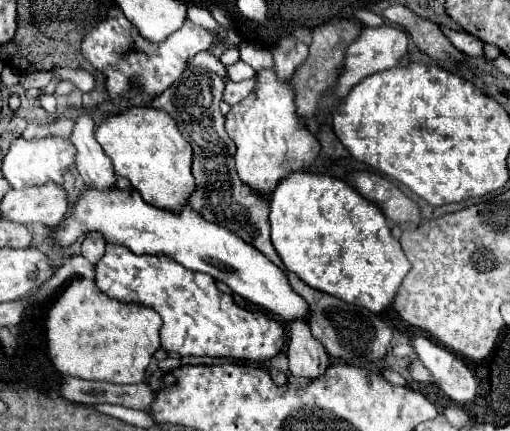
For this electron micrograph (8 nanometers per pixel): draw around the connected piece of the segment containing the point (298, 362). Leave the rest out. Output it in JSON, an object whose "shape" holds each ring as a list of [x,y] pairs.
{"shape":[[[291,322],[291,340],[289,340],[289,372],[295,378],[305,378],[309,382],[325,376],[325,370],[331,366],[331,358],[325,348],[311,336],[309,326],[303,322]]]}

